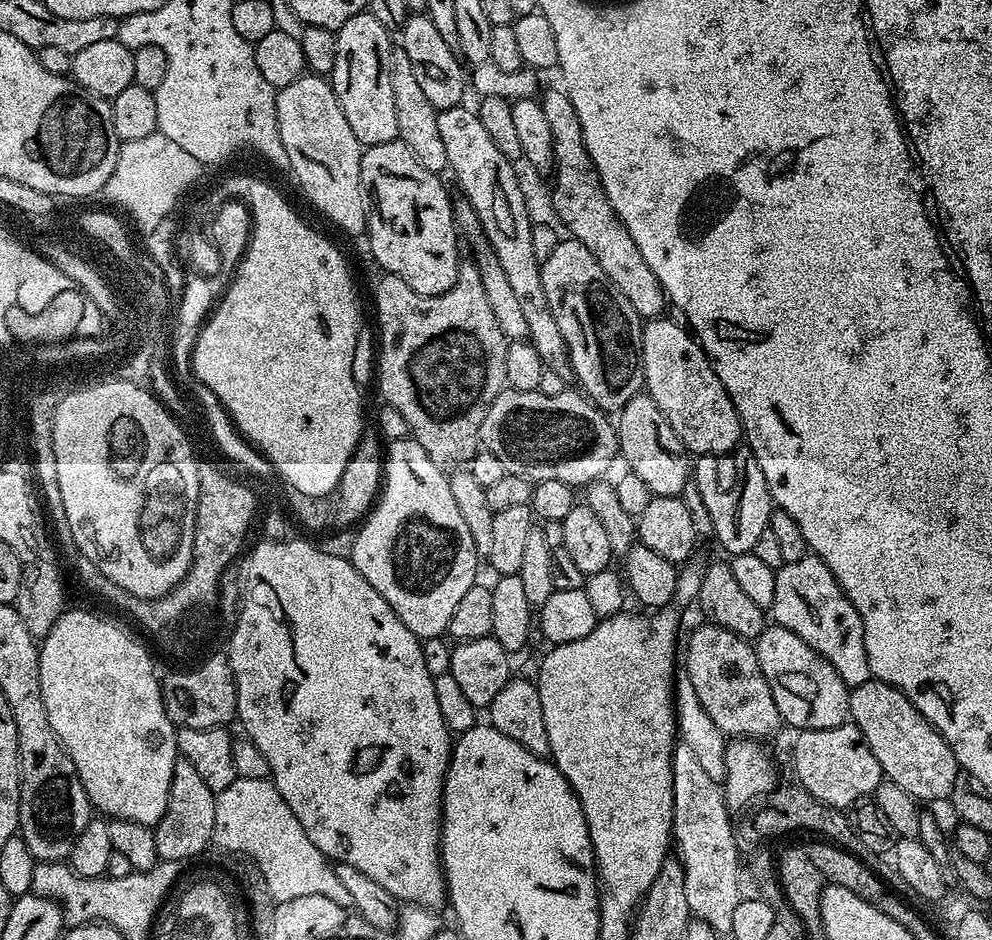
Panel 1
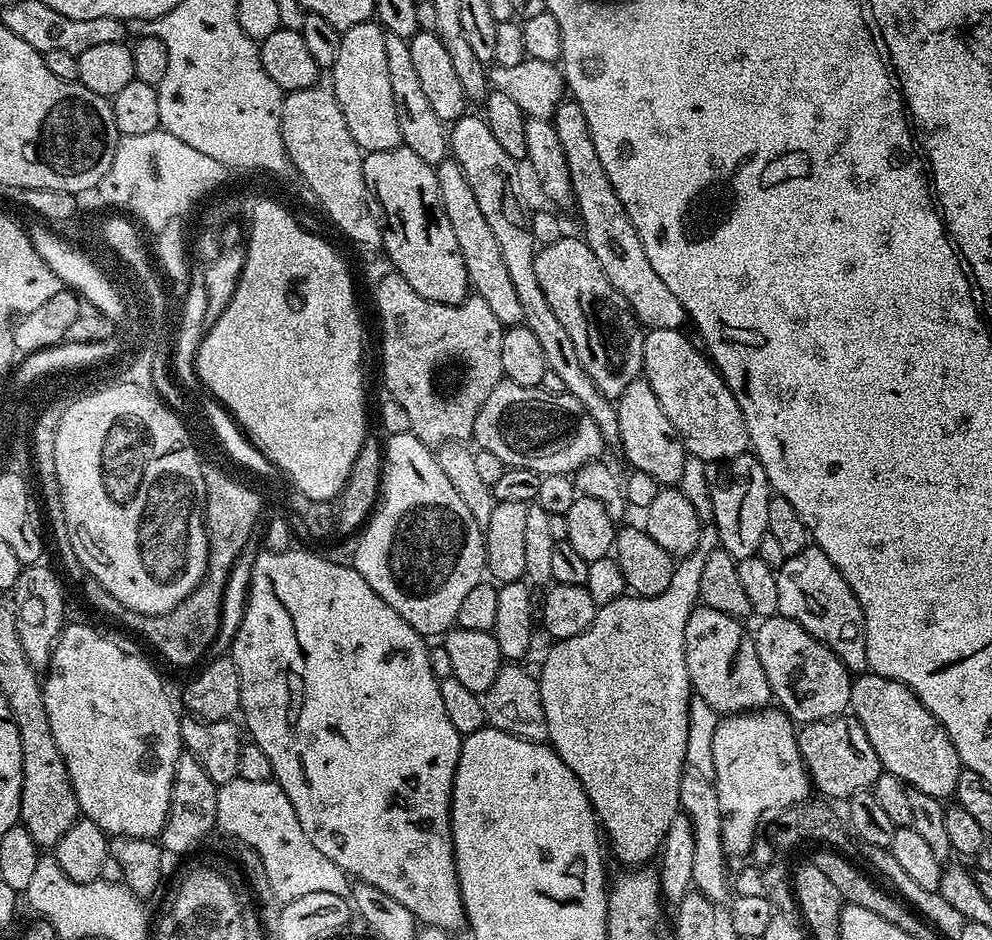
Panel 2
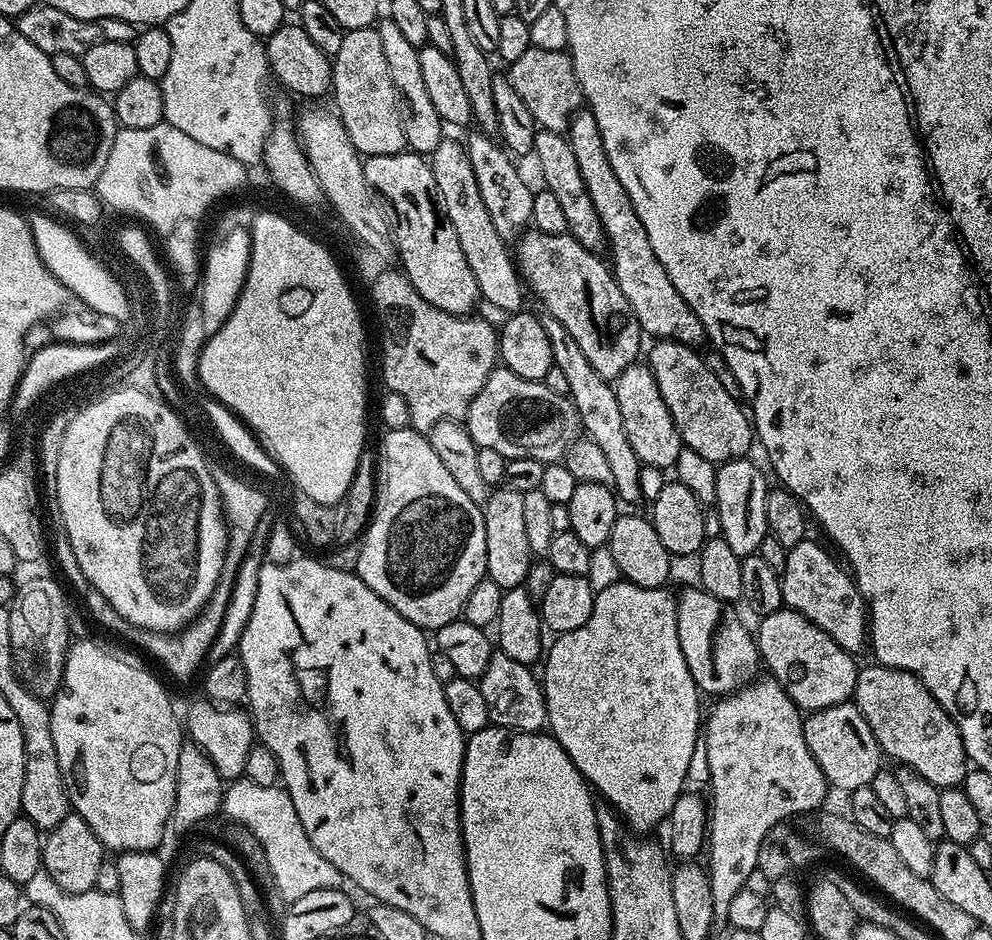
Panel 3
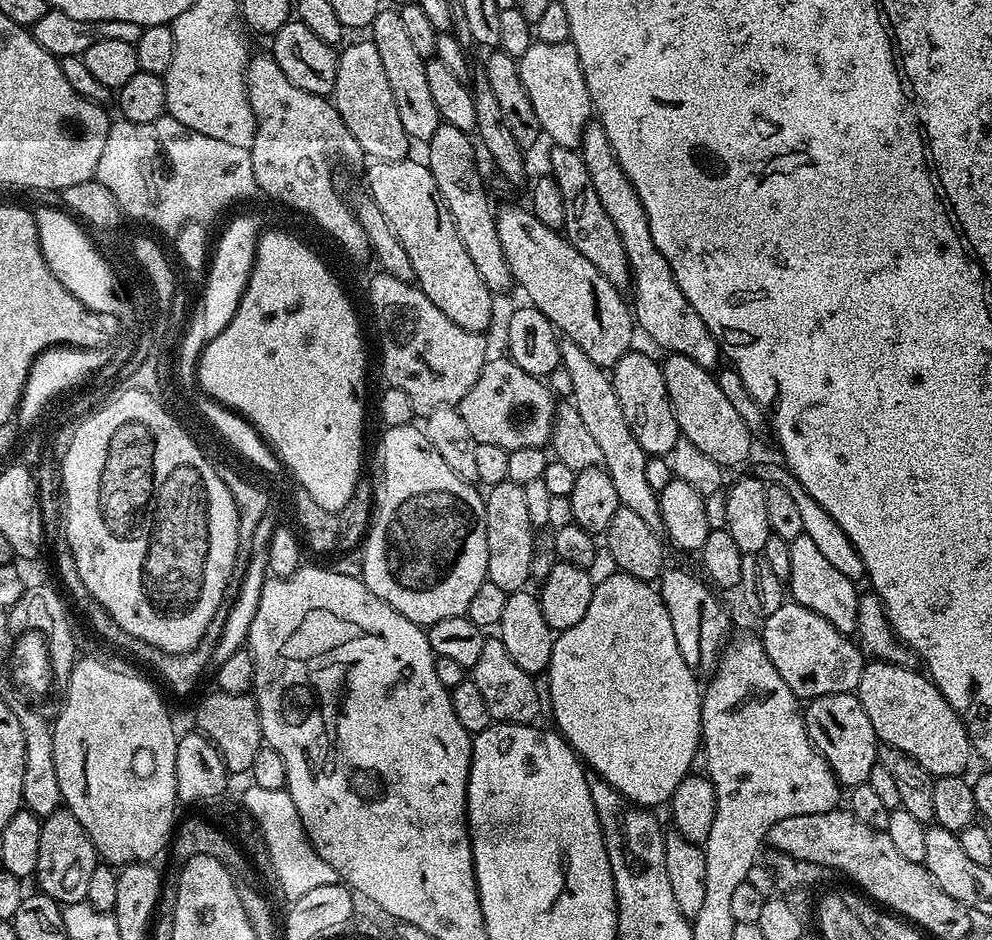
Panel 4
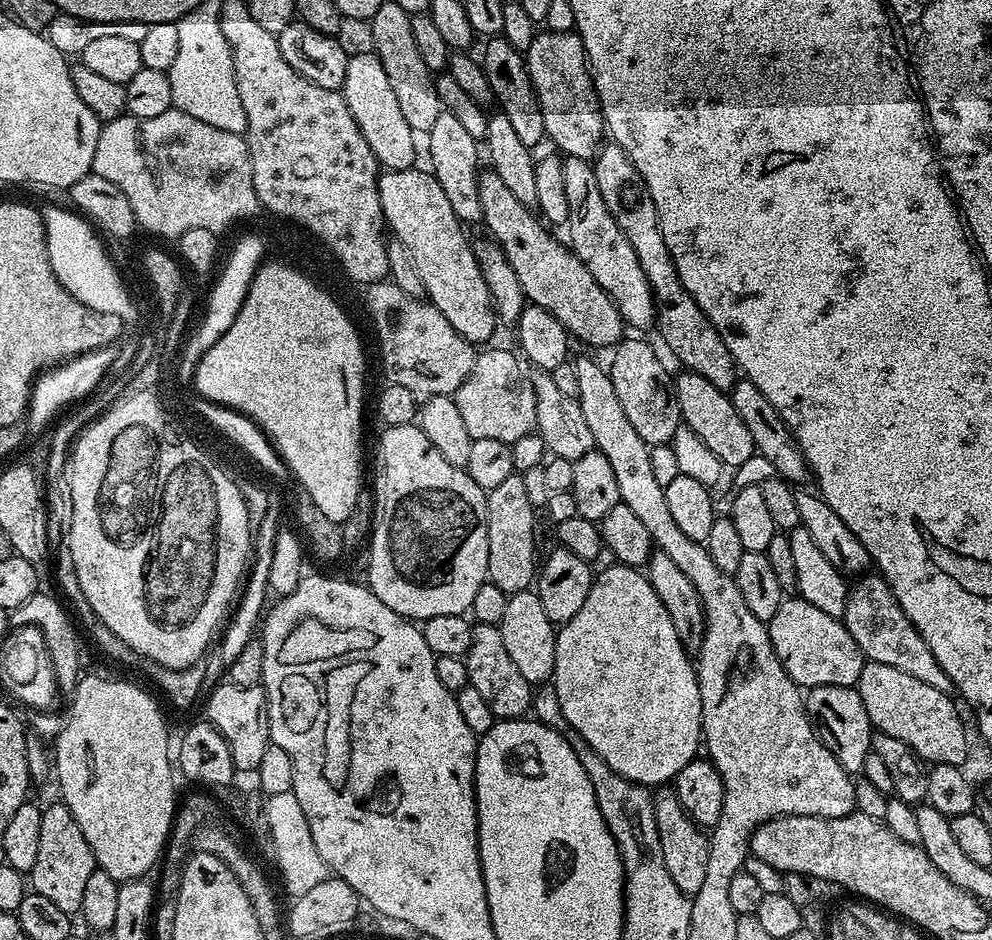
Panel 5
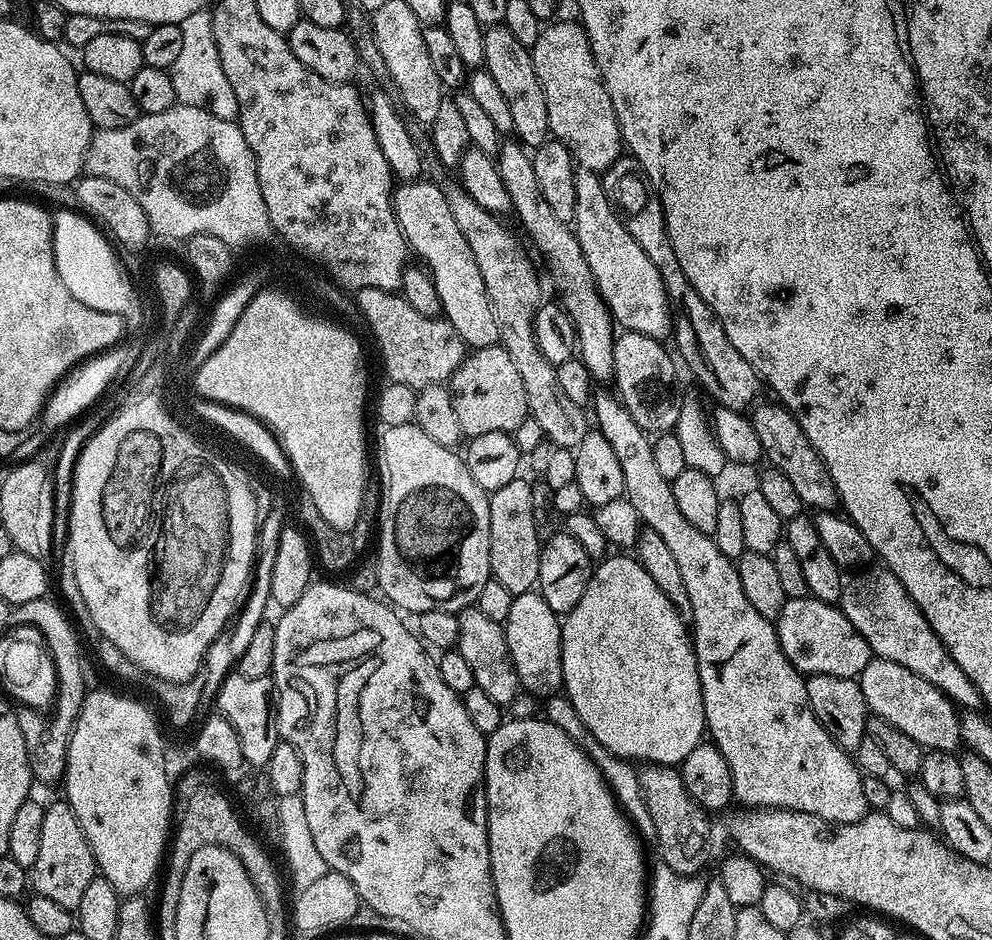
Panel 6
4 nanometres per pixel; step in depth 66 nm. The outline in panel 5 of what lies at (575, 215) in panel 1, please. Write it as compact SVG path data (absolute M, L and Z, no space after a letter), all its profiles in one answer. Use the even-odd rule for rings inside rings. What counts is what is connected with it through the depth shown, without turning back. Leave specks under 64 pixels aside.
M608 142L596 153L591 166L594 179L598 181L598 191L602 193L602 202L606 202L606 210L610 210L622 234L630 238L630 246L634 246L634 254L638 254L642 272L650 282L658 305L654 324L657 329L660 327L660 336L664 339L665 346L684 363L683 367L687 371L702 374L702 378L706 378L706 382L716 388L731 389L738 372L736 361L730 350L726 350L726 342L722 342L718 330L714 330L706 314L702 314L698 302L694 302L686 286L682 286L682 278L678 278L678 270L662 238L654 198L650 198L648 188L640 179L634 162L628 157L626 150L622 150L622 146Z

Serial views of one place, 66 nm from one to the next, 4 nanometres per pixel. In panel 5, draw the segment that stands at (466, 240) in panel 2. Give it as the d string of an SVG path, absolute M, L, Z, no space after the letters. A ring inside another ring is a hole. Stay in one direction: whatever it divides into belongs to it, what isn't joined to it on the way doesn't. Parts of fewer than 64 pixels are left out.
M441 110L434 126L426 134L428 140L428 160L430 171L435 176L438 186L446 190L446 198L450 206L454 206L454 214L465 226L479 225L482 221L482 201L478 199L476 178L481 171L482 148L478 141L458 123L458 118L447 110Z

